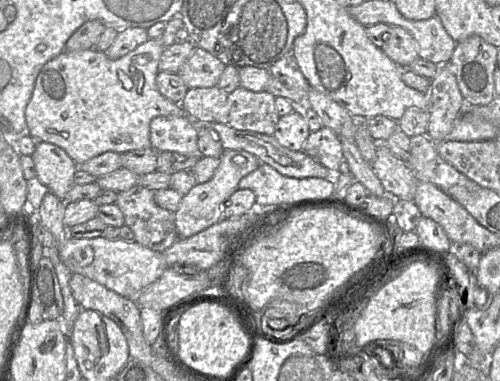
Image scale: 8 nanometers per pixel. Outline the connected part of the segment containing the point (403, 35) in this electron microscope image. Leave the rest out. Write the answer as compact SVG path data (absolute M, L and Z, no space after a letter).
M391 26L390 37L381 50L398 66L407 66L418 58L418 44L413 36L400 26Z

